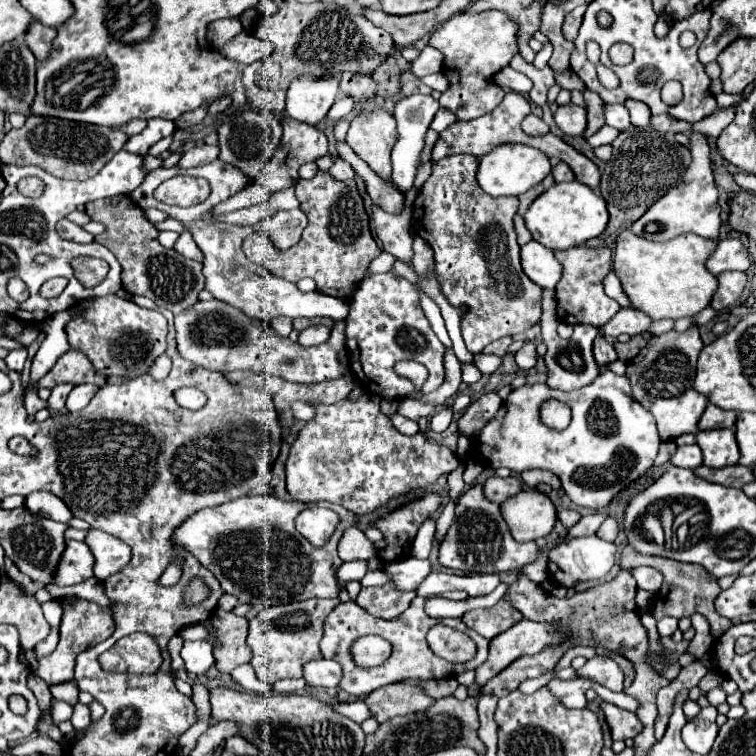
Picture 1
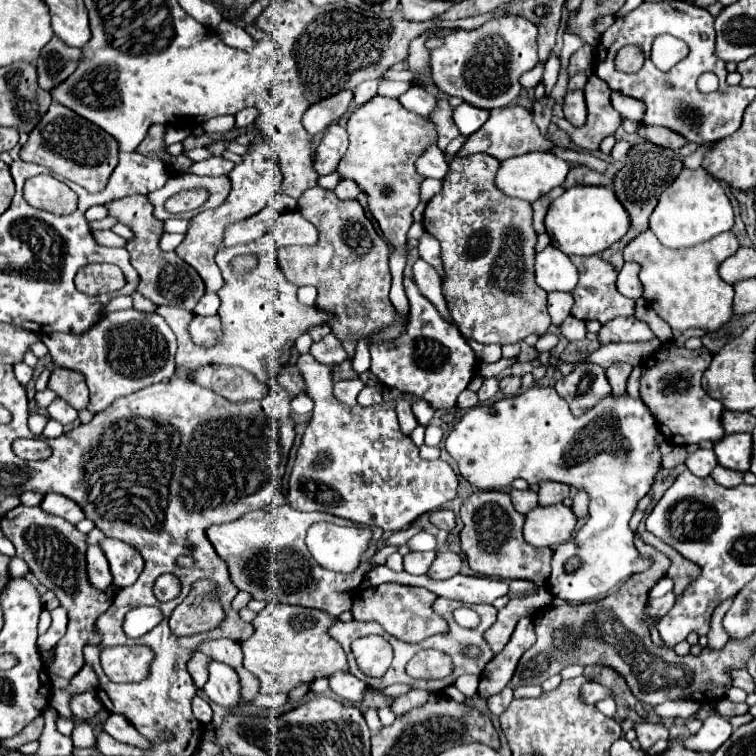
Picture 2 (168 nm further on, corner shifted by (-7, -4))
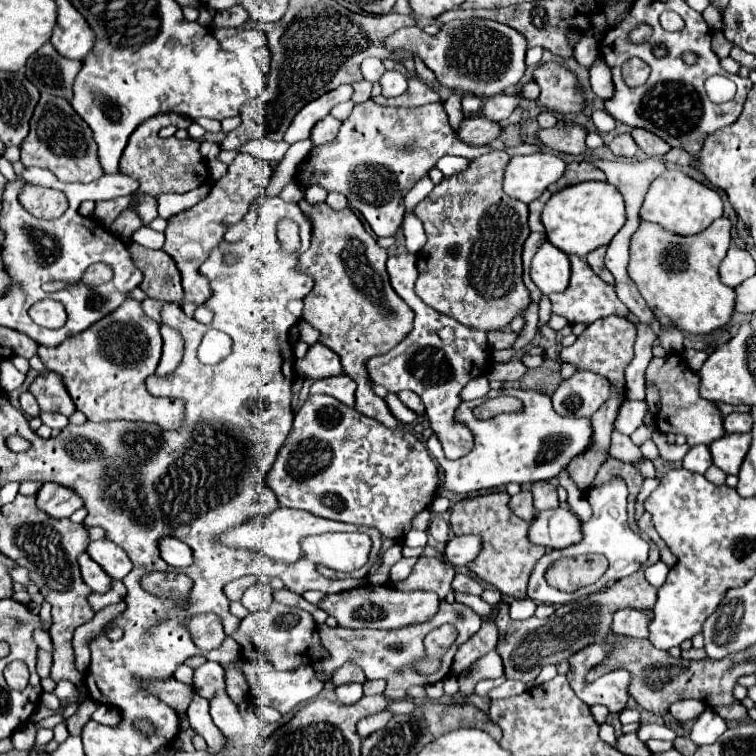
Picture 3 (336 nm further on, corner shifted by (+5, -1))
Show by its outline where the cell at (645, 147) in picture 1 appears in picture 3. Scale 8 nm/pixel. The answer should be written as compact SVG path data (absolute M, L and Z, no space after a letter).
M602 246L600 250L594 250L592 254L586 256L586 262L590 264L590 268L592 268L606 284L614 284L614 276L612 276L610 270L604 266L604 252L606 252L606 246Z

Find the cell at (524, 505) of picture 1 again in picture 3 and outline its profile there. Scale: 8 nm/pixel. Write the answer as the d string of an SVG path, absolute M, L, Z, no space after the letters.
M556 508L536 514L528 538L546 548L568 548L582 540L582 522L570 510Z

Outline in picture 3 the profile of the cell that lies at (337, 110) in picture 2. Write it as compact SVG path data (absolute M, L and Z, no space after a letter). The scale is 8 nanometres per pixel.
M344 84L344 86L338 86L336 90L320 96L318 100L314 102L308 102L292 120L290 128L286 130L284 134L284 140L288 144L294 144L298 140L306 140L310 136L310 130L314 128L314 124L318 120L322 120L326 114L330 114L330 110L340 104L340 102L346 102L350 100L354 94L354 88L350 84Z

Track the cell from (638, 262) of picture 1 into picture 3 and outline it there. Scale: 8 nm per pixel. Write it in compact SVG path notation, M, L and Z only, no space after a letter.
M722 216L700 234L680 236L652 222L640 222L630 240L628 276L656 318L668 316L684 332L710 334L732 318L736 292L720 282L718 266L730 246L732 222Z

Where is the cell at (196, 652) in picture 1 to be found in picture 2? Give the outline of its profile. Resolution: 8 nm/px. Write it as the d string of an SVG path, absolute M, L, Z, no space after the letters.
M212 659L206 665L206 669L208 669L208 681L202 687L204 693L222 707L238 705L240 703L240 685L238 685L236 671L230 665L220 663L216 659Z

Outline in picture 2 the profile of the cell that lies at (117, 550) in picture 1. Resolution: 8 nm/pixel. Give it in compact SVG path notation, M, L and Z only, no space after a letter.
M106 537L104 541L100 541L100 547L110 563L110 571L114 577L112 585L128 587L140 577L144 569L144 561L142 561L142 555L134 547L112 537Z

